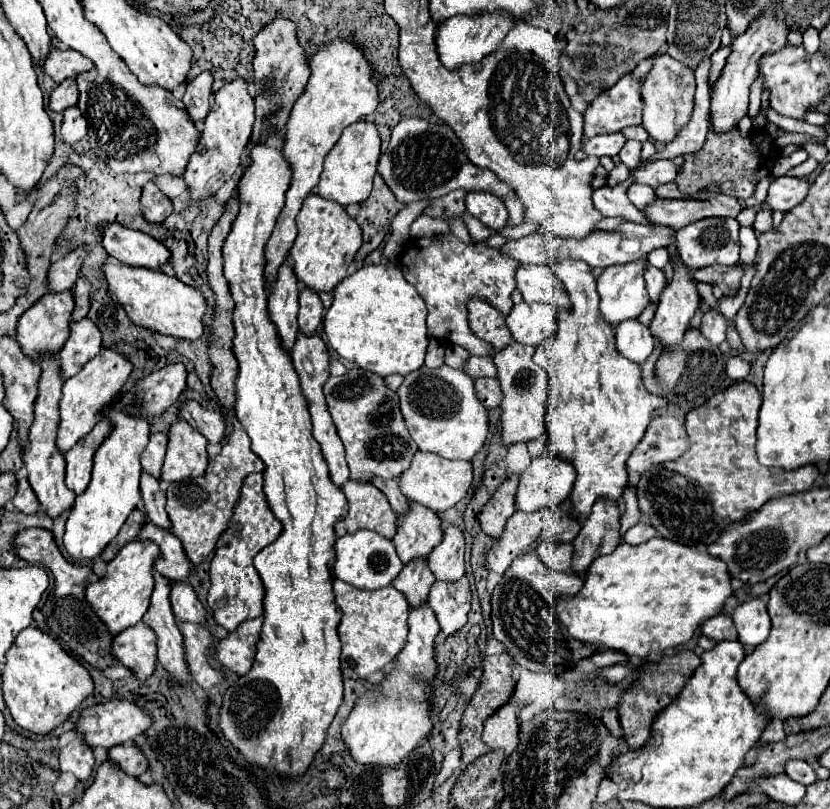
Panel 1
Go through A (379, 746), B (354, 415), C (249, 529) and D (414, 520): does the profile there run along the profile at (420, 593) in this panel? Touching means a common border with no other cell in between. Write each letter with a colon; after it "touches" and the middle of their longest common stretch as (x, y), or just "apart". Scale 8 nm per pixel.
A: touches (418, 607)
B: apart
C: apart
D: touches (414, 559)

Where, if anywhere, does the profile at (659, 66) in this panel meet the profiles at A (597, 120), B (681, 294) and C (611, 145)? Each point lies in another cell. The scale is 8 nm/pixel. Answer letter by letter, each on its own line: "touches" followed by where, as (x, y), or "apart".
A: touches (642, 102)
B: apart
C: apart

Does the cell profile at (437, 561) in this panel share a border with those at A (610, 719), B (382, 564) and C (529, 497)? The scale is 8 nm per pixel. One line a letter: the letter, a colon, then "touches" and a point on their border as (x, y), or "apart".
A: apart
B: apart
C: apart

